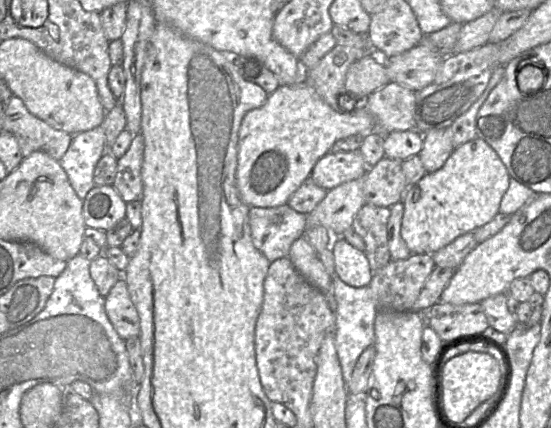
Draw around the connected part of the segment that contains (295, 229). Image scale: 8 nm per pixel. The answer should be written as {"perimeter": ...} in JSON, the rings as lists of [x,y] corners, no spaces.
{"perimeter":[[[288,204],[272,208],[250,207],[249,224],[254,246],[272,263],[288,257],[293,242],[305,237],[307,215],[295,211]]]}

